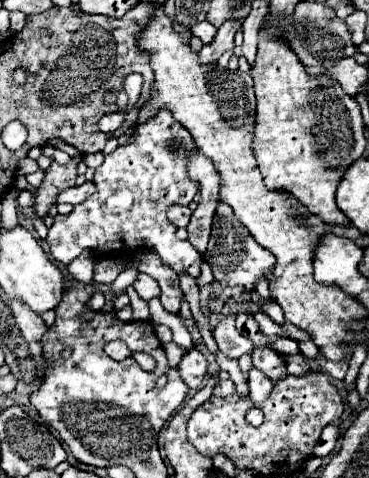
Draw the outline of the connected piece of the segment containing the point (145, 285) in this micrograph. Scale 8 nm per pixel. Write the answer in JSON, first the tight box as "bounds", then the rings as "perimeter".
{"bounds":[133,274,161,300],"perimeter":[[[139,274],[137,280],[135,280],[135,284],[133,284],[133,288],[137,290],[137,294],[143,300],[151,300],[151,298],[159,298],[161,296],[157,282],[151,276],[147,276],[147,274]]]}

